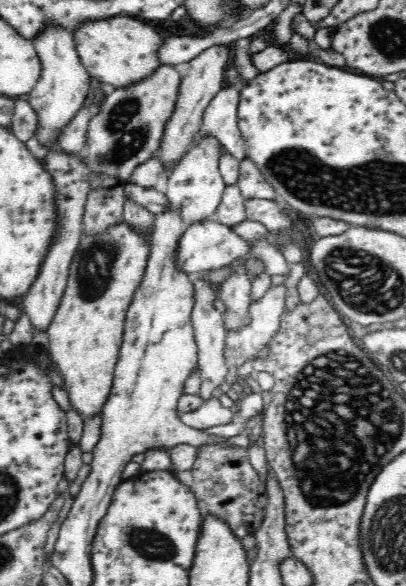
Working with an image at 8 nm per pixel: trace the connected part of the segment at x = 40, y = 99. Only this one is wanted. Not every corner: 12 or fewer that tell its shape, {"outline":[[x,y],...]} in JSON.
{"outline":[[72,31],[31,39],[40,76],[27,101],[36,138],[52,140],[88,102],[90,75]]}

